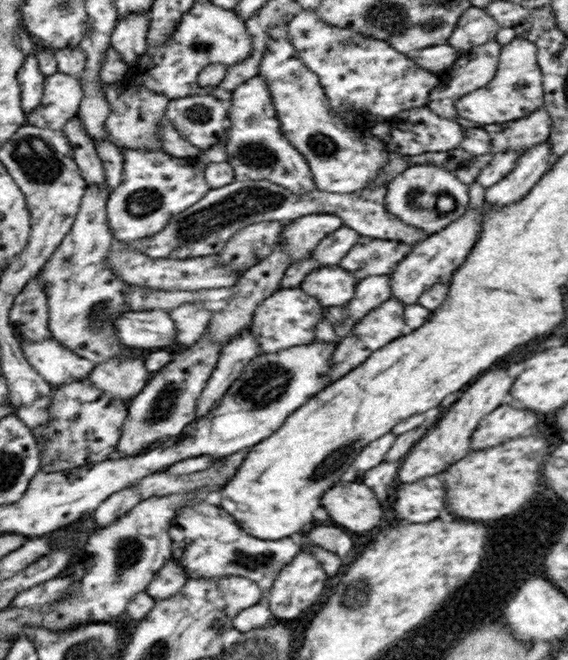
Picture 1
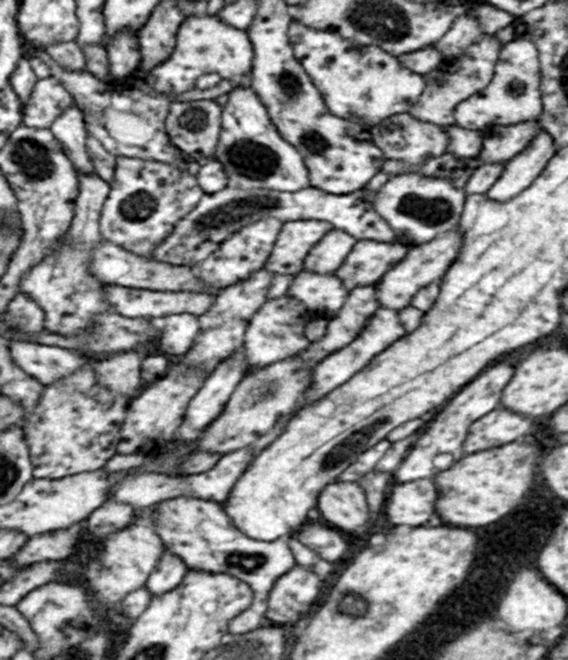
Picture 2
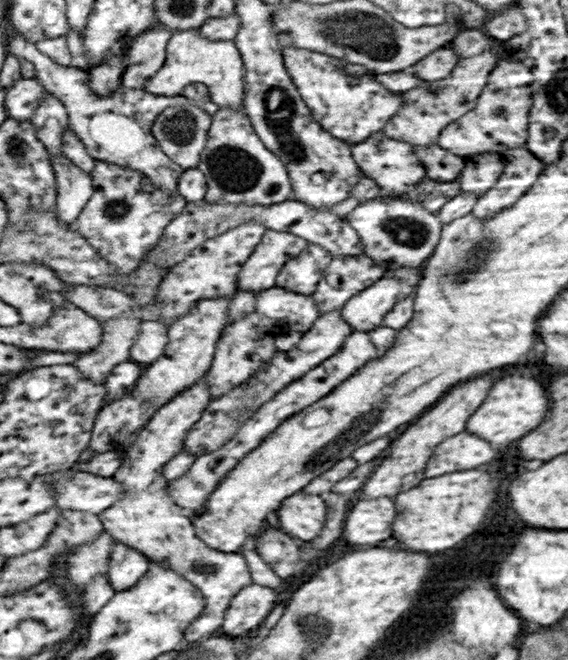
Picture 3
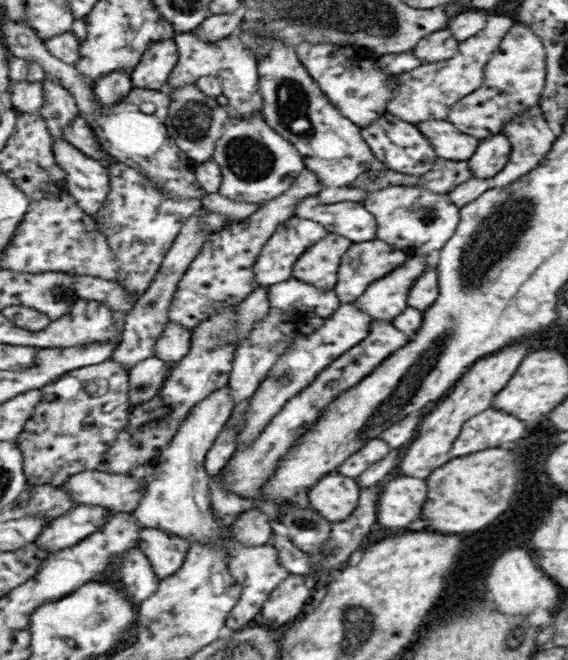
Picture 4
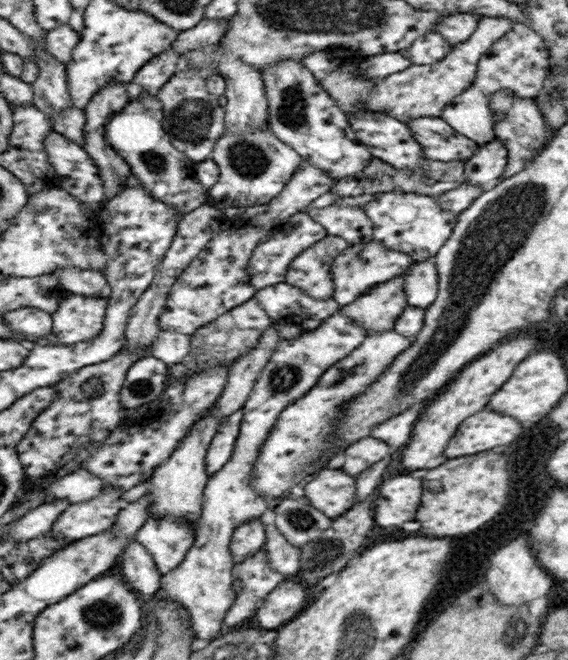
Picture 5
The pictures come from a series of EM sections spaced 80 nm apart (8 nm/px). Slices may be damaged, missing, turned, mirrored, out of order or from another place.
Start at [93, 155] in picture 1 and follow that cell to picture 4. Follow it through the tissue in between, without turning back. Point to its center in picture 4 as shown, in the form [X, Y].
[59, 109]

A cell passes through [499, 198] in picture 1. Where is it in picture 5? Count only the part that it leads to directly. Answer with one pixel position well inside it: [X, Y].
[519, 124]

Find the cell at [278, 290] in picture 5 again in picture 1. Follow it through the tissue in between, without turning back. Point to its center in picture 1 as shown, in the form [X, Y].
[330, 286]

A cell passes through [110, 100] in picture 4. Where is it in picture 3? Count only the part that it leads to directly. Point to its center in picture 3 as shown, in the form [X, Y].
[106, 79]

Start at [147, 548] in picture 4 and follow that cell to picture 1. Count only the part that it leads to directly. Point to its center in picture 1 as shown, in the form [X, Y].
[171, 578]

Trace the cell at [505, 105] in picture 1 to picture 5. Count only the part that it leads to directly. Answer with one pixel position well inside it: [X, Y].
[520, 62]

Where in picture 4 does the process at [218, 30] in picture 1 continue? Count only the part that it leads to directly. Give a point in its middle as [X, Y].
[228, 59]

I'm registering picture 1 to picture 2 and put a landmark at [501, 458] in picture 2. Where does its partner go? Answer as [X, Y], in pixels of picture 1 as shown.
[504, 455]

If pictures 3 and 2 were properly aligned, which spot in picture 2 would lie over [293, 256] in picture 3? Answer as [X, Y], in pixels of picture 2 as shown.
[314, 243]

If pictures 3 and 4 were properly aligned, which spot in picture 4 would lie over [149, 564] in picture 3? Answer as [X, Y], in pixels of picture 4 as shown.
[188, 558]

